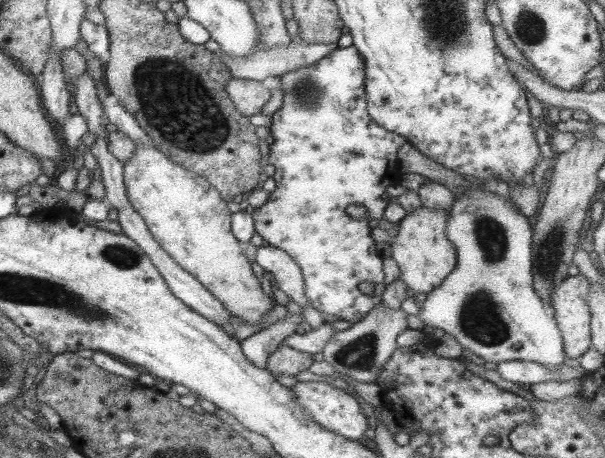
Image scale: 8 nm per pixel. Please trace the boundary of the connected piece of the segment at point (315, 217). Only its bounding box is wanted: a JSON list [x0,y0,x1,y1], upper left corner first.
[251,45,406,325]

